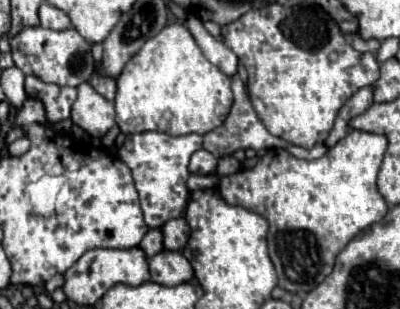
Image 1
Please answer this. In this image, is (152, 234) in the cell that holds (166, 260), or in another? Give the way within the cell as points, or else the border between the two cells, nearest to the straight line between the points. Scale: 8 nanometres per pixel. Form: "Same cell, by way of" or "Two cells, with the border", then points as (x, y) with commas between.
Two cells, with the border (148, 259), (152, 259), (155, 255), (157, 255), (157, 253), (161, 253), (161, 251), (164, 250)

